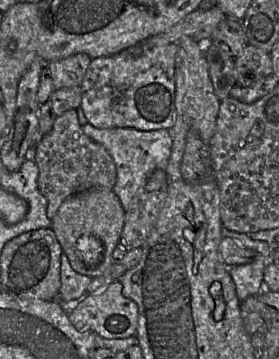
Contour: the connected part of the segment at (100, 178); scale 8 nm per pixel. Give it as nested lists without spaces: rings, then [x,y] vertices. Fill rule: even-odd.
[[[76,109],[67,110],[55,118],[51,131],[36,147],[35,163],[39,168],[38,189],[48,201],[47,216],[51,221],[68,197],[93,187],[112,189],[116,182],[112,157],[101,144],[84,133]]]

